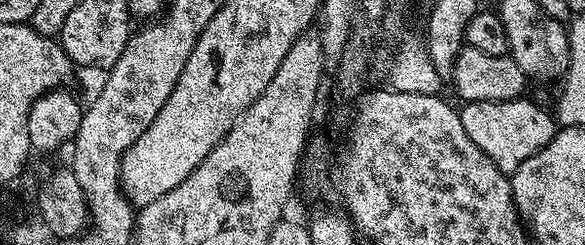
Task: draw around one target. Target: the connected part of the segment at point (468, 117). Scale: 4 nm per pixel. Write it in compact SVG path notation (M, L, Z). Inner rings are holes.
M529 98L507 100L506 102L467 102L459 109L462 126L466 134L470 134L470 142L498 166L498 170L511 174L530 158L530 154L538 154L542 146L554 138L558 131L558 121L551 111L548 112L540 104Z

